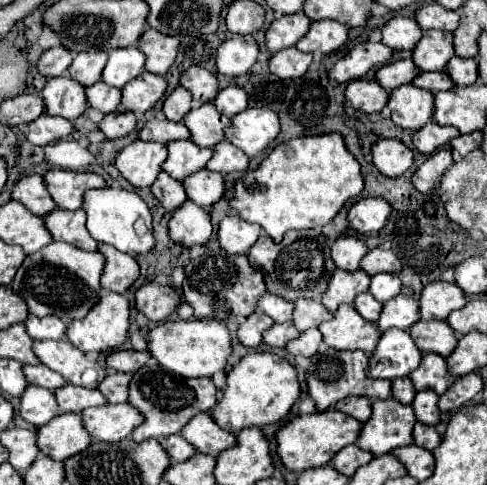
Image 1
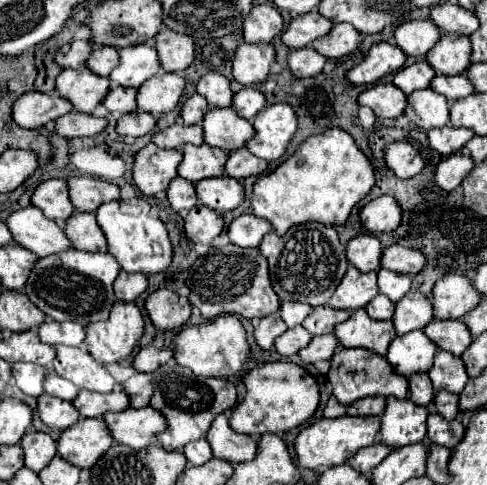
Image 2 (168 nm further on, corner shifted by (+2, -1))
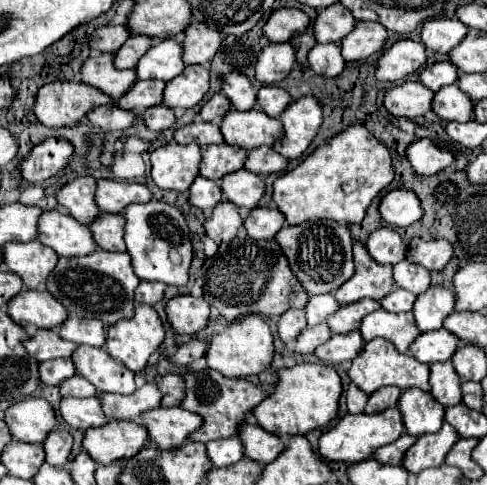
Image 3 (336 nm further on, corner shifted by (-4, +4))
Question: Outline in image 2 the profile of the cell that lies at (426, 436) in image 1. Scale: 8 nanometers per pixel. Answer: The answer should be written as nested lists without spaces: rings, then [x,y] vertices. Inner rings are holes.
[[[431,414],[427,418],[427,440],[431,444],[439,444],[445,448],[453,448],[465,434],[465,427],[457,419],[447,422],[439,414]]]

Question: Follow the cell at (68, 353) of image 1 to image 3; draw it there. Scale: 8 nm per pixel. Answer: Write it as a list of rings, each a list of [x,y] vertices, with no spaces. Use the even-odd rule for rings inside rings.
[[[79,345],[73,353],[77,373],[91,381],[99,393],[121,393],[131,395],[135,391],[133,371],[111,359],[105,349]]]

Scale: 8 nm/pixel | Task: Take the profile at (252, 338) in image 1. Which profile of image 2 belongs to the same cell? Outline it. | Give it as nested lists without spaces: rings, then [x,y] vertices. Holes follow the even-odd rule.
[[[271,314],[271,316],[265,316],[265,318],[261,318],[261,322],[259,322],[259,326],[255,328],[255,342],[257,342],[257,346],[261,348],[261,350],[269,350],[271,346],[273,346],[273,340],[277,338],[277,336],[281,336],[283,332],[287,330],[287,326],[285,326],[285,322],[281,320],[281,316],[277,316],[277,314]]]

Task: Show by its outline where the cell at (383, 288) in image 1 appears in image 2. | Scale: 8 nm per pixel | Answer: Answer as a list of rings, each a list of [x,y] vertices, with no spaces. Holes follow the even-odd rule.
[[[379,270],[379,292],[389,296],[389,300],[397,302],[411,288],[411,280],[405,274],[397,274],[391,270]]]

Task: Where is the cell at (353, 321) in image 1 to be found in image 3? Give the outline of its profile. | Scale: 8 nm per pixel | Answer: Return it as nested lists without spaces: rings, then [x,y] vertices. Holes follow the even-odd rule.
[[[385,309],[365,315],[359,331],[365,341],[375,337],[389,339],[399,349],[399,353],[407,353],[413,339],[417,339],[421,333],[415,327],[415,317],[411,313],[389,313]]]

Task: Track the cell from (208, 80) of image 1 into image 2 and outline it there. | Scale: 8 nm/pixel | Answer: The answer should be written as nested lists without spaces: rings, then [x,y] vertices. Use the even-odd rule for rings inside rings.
[[[209,72],[205,76],[201,76],[201,80],[197,82],[195,90],[197,94],[205,96],[205,100],[209,100],[209,106],[217,106],[217,108],[227,108],[231,106],[231,82],[217,74],[217,72]]]

